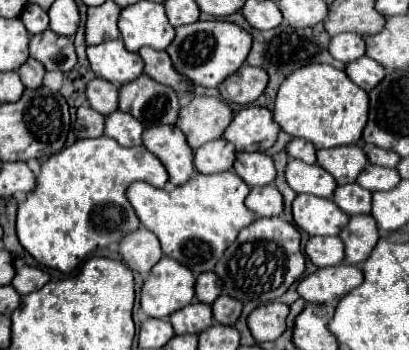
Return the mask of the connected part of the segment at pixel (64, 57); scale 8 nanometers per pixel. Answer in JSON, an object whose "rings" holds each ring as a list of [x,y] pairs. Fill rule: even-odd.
{"rings":[[[44,30],[30,38],[30,56],[42,62],[46,70],[68,72],[76,64],[72,40],[68,36],[58,36],[52,30]]]}

